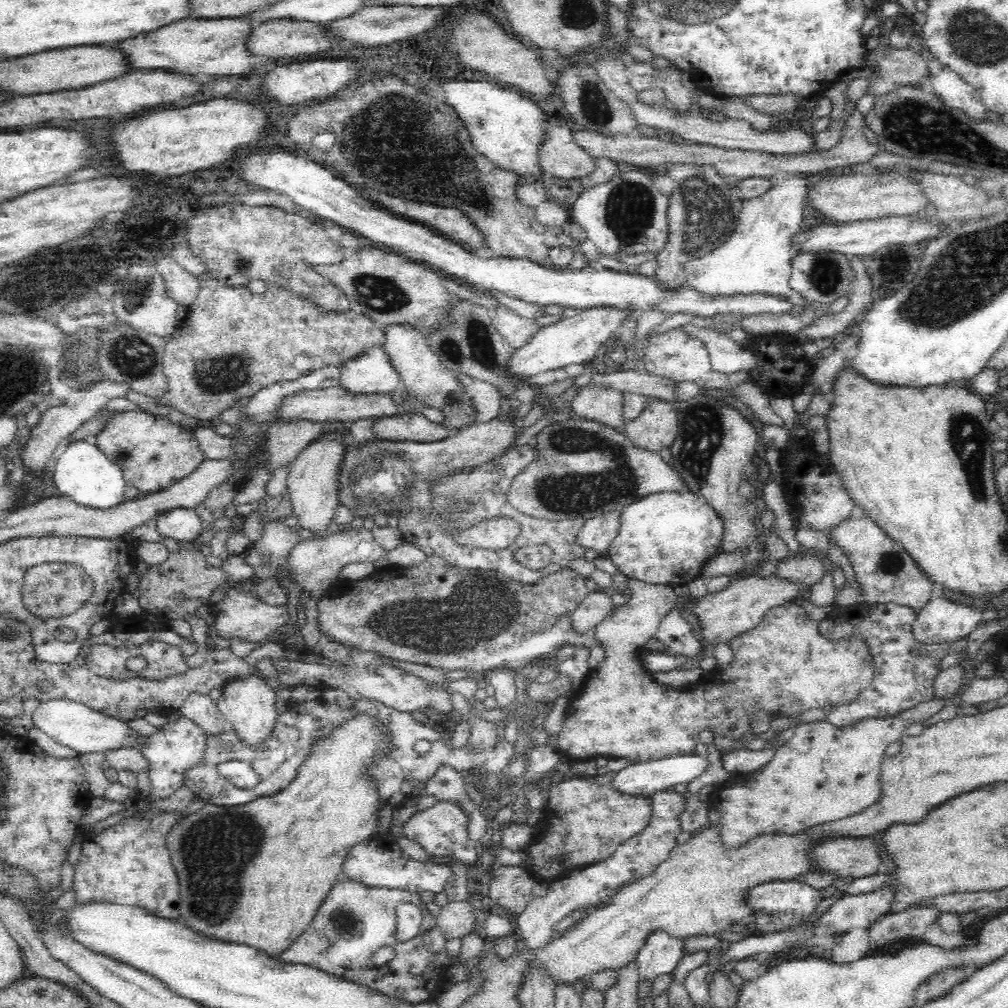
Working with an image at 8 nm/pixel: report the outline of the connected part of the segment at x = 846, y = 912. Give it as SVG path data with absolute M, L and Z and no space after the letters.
M884 885L868 893L846 894L821 916L819 925L812 931L816 936L844 934L850 928L868 928L872 922L891 912L896 891L892 885Z

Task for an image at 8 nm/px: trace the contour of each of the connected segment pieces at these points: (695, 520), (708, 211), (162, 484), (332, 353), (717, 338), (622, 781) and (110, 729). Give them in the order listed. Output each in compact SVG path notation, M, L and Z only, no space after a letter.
M690 491L657 492L623 508L618 536L607 548L609 558L628 577L648 582L686 585L699 576L700 568L722 550L725 539L724 520Z
M672 163L665 167L667 176L673 180L673 189L668 197L666 240L656 254L660 266L656 275L667 286L676 286L686 280L680 269L682 262L712 252L734 232L742 200L734 195L727 179L708 165Z
M150 411L108 413L104 424L97 429L95 439L102 453L122 471L125 484L136 487L141 493L155 493L176 484L205 459L191 430Z
M204 271L204 274L195 277L198 280L199 286L197 289L196 298L185 308L184 318L178 321L172 336L165 340L164 354L162 356L163 362L163 373L165 374L168 381L167 393L159 399L161 404L169 404L175 407L177 410L192 416L195 419L205 420L207 423L212 418L217 418L218 415L234 406L240 398L250 398L262 389L268 388L273 384L279 383L280 381L293 381L300 377L310 374L318 368L324 366L341 366L346 360L356 356L358 352L362 352L372 344L382 343L382 329L381 327L370 320L365 314L354 312L353 310L338 311L330 308L323 308L316 301L311 300L299 292L294 292L290 288L286 288L283 285L276 283L266 283L266 291L261 294L254 294L248 289L247 285L232 285L224 283L222 281L211 278L209 272Z
M692 324L684 327L705 345L714 370L737 373L758 368L757 358L749 347L734 341L727 333L718 333L714 329L695 327Z
M696 750L686 754L651 760L650 762L635 762L616 773L613 784L620 792L645 799L652 792L658 792L661 789L671 790L676 784L688 784L692 780L700 778L704 772L708 772L708 768L710 768L710 760L706 756L699 755L699 750Z
M56 699L56 700L41 702L39 706L28 705L28 707L31 707L31 706L32 706L31 718L32 718L32 722L34 723L34 728L36 728L37 730L40 730L41 732L44 732L44 734L46 734L49 738L52 738L54 742L56 742L57 744L71 748L72 750L75 750L77 753L83 754L83 753L98 752L98 750L109 751L109 750L119 749L120 745L123 744L123 741L129 736L128 730L125 728L125 724L121 720L118 720L114 717L106 717L103 714L96 712L95 710L92 710L88 707L84 707L68 699Z

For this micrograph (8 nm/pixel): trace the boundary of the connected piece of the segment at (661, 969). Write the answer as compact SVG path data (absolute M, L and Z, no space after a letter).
M656 933L652 938L647 940L647 943L639 950L639 955L635 960L636 972L638 973L638 980L636 980L636 996L637 996L637 986L646 986L646 984L652 984L658 976L662 974L671 974L673 968L676 966L676 962L680 956L682 956L682 950L684 950L684 941L680 939L672 939L664 933Z

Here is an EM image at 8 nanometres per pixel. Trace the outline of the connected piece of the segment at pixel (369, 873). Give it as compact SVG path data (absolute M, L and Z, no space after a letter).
M381 835L370 836L348 848L343 859L343 869L348 877L362 881L368 886L403 890L409 893L428 890L438 894L444 891L448 879L454 876L450 865L434 863L431 860L426 862L414 860L404 854L396 839Z

